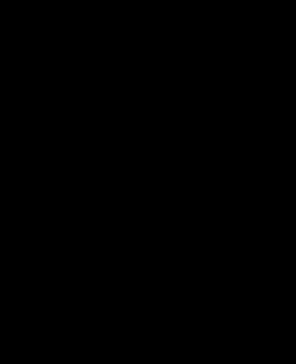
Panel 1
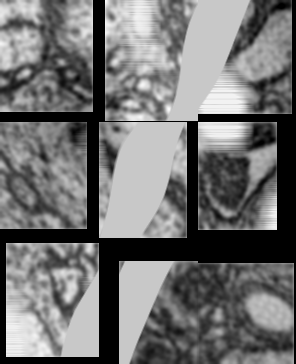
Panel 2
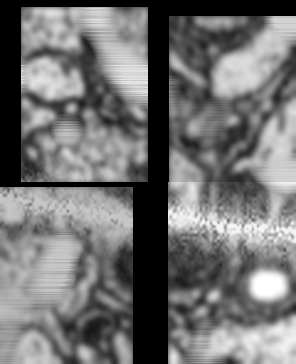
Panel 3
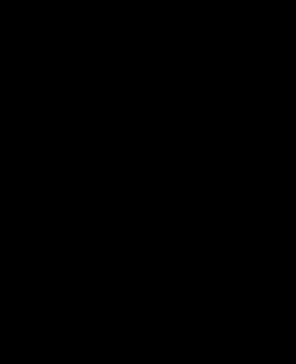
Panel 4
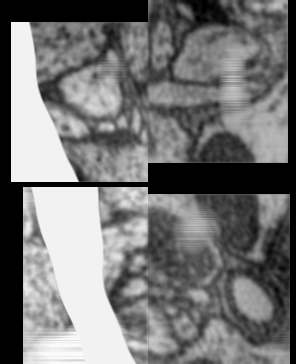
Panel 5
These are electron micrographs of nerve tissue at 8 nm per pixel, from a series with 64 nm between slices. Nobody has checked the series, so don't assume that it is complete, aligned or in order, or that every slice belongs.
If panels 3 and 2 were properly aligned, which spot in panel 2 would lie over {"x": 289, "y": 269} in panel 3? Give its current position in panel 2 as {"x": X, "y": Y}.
{"x": 280, "y": 295}

